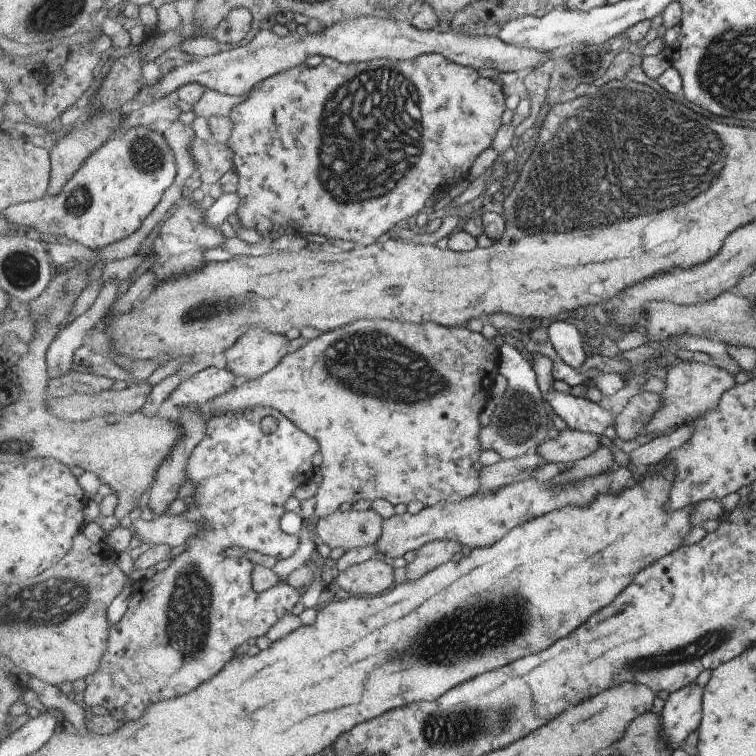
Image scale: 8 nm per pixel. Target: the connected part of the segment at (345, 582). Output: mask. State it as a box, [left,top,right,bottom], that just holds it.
[333,557,393,596]

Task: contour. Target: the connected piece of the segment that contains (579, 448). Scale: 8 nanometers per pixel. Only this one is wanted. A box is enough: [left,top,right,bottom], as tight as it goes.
[537,428,603,466]

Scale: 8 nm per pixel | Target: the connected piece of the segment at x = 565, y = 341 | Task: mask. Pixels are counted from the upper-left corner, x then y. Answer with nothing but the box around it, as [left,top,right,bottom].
[549,320,585,369]

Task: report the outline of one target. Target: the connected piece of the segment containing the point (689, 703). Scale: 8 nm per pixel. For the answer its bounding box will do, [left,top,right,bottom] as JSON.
[661,681,704,748]

